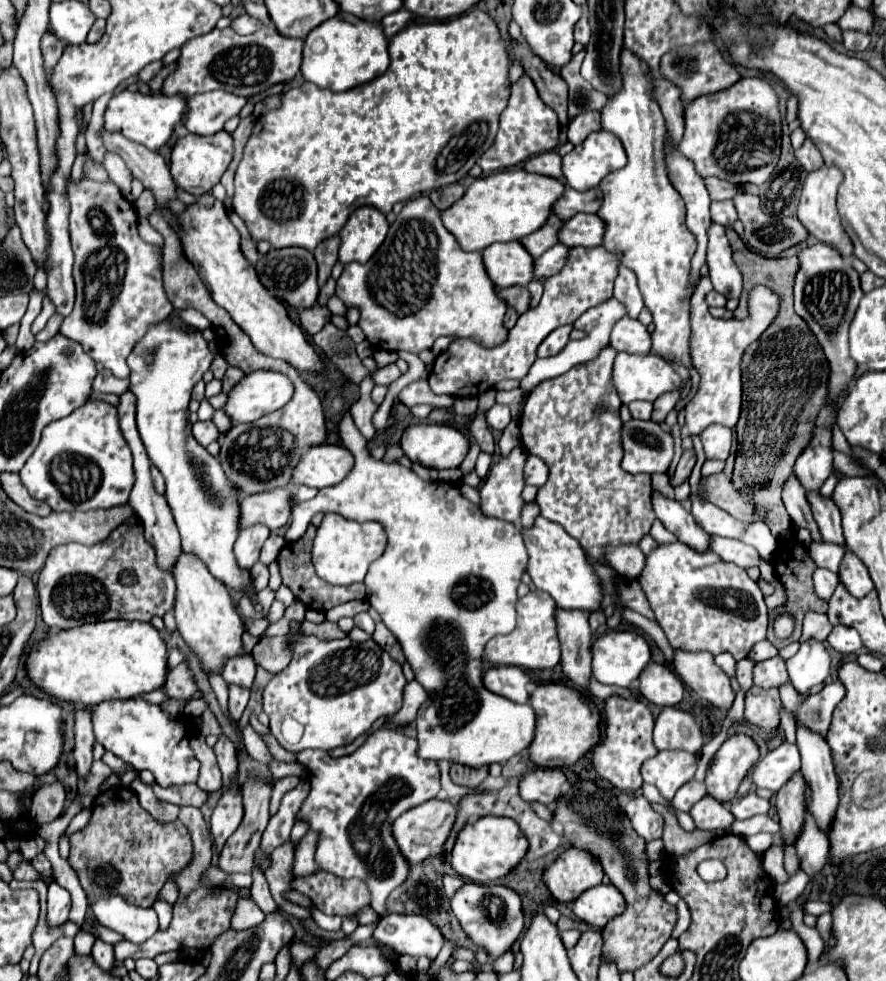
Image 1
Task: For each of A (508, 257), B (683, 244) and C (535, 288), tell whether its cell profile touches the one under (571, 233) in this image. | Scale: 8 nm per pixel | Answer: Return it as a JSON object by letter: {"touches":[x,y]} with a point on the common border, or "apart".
{"A":"apart","B":{"touches":[604,226]},"C":"apart"}

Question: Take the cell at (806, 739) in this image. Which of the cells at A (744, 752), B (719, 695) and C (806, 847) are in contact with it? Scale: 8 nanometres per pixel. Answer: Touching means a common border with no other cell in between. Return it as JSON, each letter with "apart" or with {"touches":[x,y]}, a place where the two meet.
{"A":"apart","B":"apart","C":{"touches":[816,822]}}

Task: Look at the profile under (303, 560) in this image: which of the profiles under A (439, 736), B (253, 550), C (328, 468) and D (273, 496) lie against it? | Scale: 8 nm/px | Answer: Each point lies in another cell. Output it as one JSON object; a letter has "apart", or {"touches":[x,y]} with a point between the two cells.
{"A":{"touches":[300,537]},"B":"apart","C":"apart","D":"apart"}

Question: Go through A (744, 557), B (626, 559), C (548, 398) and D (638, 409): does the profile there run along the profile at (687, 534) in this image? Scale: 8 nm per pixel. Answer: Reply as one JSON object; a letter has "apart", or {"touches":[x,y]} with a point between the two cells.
{"A":{"touches":[710,542]},"B":"apart","C":{"touches":[652,505]},"D":"apart"}

